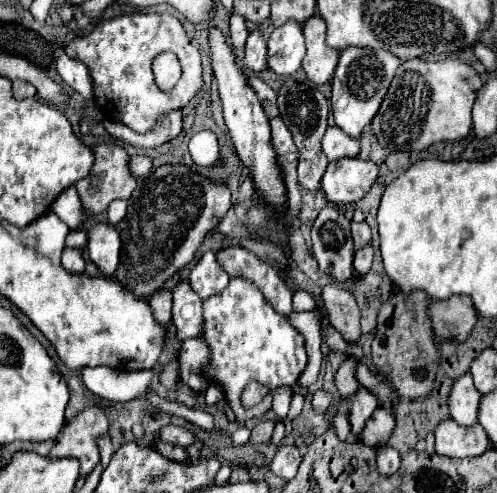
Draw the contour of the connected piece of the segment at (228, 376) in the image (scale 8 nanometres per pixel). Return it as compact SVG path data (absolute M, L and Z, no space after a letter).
M232 277L228 287L202 303L202 331L200 339L210 349L210 361L204 369L206 377L212 383L218 383L224 389L224 395L236 413L238 421L248 421L254 417L262 417L270 411L272 395L266 395L262 403L252 409L244 409L240 403L240 395L250 379L264 383L270 391L276 387L292 387L296 385L300 373L306 367L306 349L304 337L290 325L288 317L276 313L272 305L264 299L262 291L250 281Z

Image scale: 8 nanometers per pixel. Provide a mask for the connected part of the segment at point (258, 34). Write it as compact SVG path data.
M254 31L248 35L246 49L244 49L244 67L260 73L266 65L266 43L264 43L264 31Z

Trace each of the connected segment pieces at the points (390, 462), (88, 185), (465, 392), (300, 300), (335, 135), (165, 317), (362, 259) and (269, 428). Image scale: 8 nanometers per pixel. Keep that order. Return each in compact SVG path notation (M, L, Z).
M380 447L378 449L378 471L382 475L394 475L400 469L400 455L394 447Z
M106 143L106 145L94 147L94 153L96 153L96 163L90 177L76 183L76 189L82 191L82 207L88 217L96 217L102 211L106 211L110 201L114 199L128 199L136 189L136 179L128 171L128 155L122 147L114 143Z
M466 373L456 379L452 393L450 393L450 415L458 425L470 427L478 421L478 407L480 407L480 391L476 391L472 375Z
M296 291L294 293L294 311L314 311L316 309L316 299L306 293L306 291Z
M332 125L326 129L326 135L322 139L322 149L328 161L338 161L342 157L356 157L360 151L360 141L354 137L348 137L340 127Z
M156 291L152 297L150 297L150 307L152 307L152 315L154 319L164 327L168 329L170 321L172 321L172 293L170 291Z
M366 245L364 249L360 249L360 251L354 253L354 271L356 271L356 275L364 275L364 273L370 271L372 255L374 255L372 245Z
M258 421L252 429L252 435L250 435L248 443L252 443L252 445L268 443L270 437L272 437L272 431L274 431L274 421Z

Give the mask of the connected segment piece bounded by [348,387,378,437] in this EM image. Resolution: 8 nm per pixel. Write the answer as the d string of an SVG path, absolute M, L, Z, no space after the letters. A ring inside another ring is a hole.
M360 387L356 393L354 393L354 397L352 397L352 401L350 401L350 423L352 423L352 433L358 437L360 435L360 431L364 429L364 425L366 425L366 421L370 419L370 415L374 413L374 409L378 407L378 399L376 399L376 395L372 395L368 389L364 389L364 387Z

